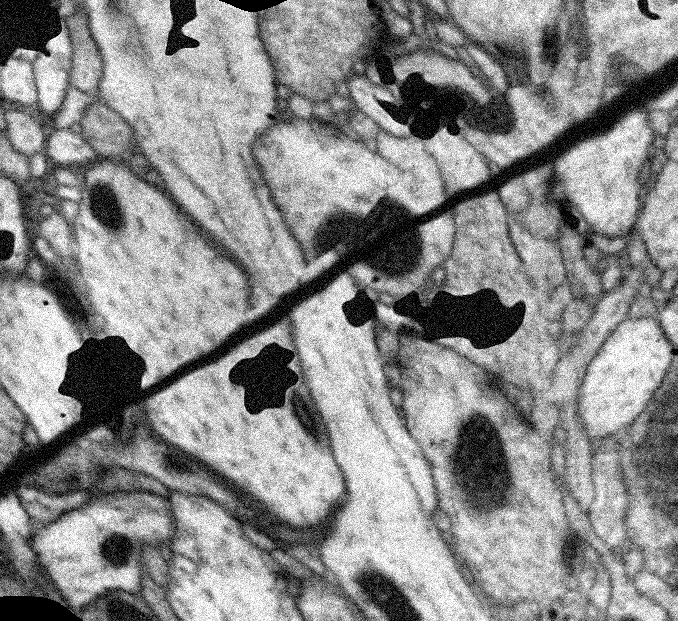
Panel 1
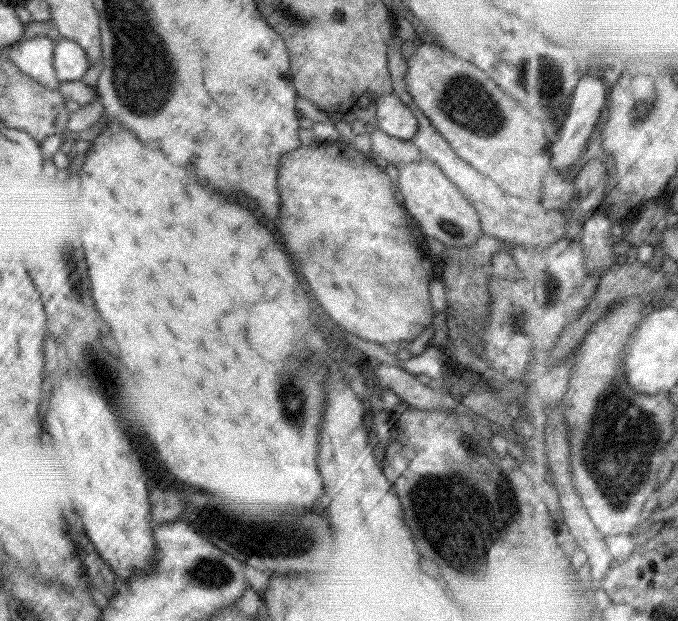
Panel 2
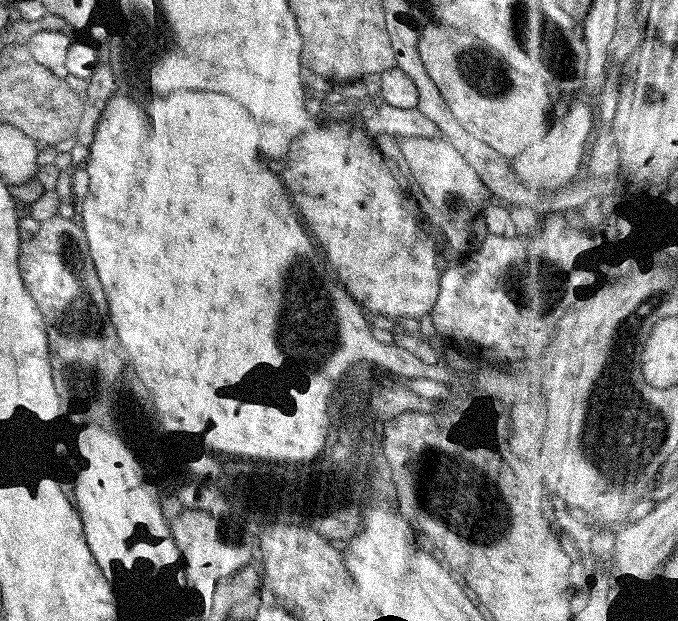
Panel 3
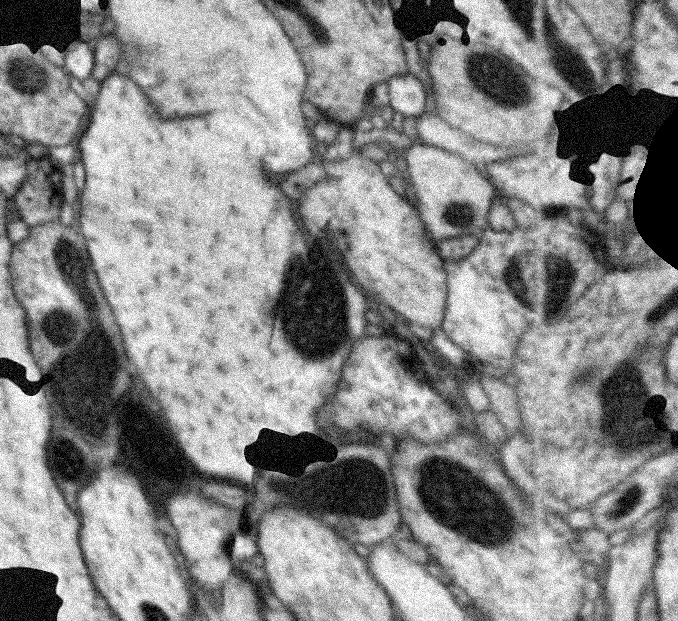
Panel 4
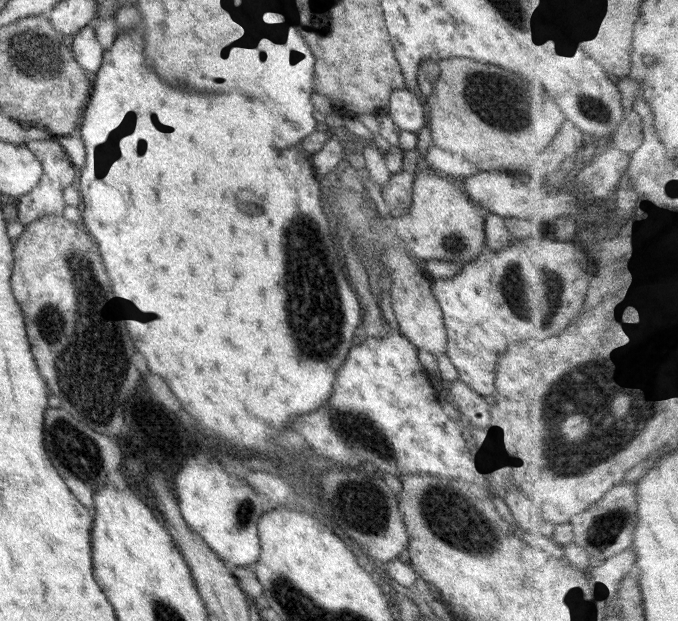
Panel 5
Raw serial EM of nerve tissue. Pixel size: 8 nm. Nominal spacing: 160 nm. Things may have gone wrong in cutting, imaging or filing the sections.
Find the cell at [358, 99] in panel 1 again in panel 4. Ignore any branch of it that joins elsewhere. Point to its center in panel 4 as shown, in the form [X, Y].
[407, 96]

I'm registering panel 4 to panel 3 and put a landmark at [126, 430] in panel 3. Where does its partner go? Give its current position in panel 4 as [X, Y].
[121, 428]

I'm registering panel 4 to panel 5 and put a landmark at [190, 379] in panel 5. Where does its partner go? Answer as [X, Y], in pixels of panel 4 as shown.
[186, 394]

